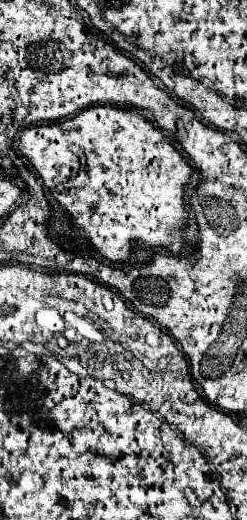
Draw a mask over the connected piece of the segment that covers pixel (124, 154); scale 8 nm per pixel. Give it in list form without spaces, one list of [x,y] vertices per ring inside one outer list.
[[[91,106],[71,120],[27,128],[21,134],[19,150],[35,166],[53,198],[69,212],[75,226],[85,230],[89,244],[111,262],[127,260],[133,242],[165,246],[171,252],[179,252],[183,246],[183,226],[187,218],[183,184],[191,174],[191,166],[153,122],[147,122],[131,110],[121,110],[115,106]]]

